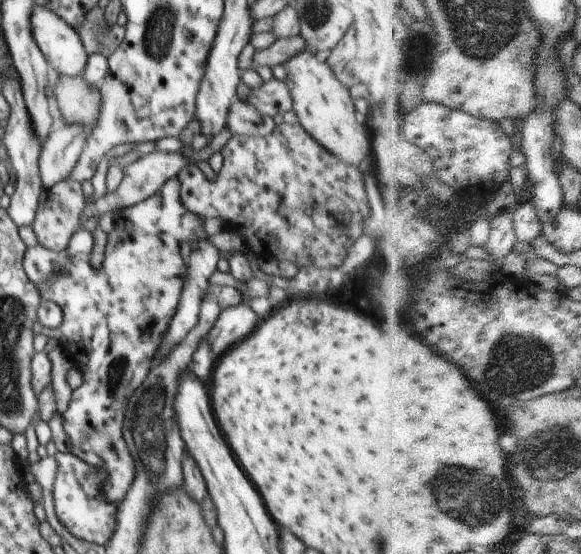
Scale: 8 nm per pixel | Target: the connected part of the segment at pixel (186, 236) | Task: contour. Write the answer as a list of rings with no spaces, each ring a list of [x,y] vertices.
[[[169,178],[155,194],[149,196],[143,202],[139,202],[130,208],[122,209],[119,213],[119,218],[115,222],[115,228],[107,234],[107,247],[105,248],[105,258],[103,258],[103,264],[95,270],[93,266],[89,264],[89,255],[92,252],[92,247],[94,246],[94,240],[91,232],[86,231],[85,229],[80,229],[73,234],[71,241],[69,242],[68,248],[61,251],[53,251],[44,248],[43,246],[35,246],[34,248],[26,248],[26,254],[24,255],[23,268],[29,282],[37,286],[41,298],[48,300],[49,302],[55,302],[57,306],[63,311],[63,322],[61,326],[57,329],[49,329],[40,324],[39,321],[36,321],[33,324],[34,335],[45,335],[50,339],[54,339],[60,344],[63,352],[72,360],[75,361],[75,368],[77,368],[82,374],[83,384],[73,390],[73,396],[71,396],[71,402],[67,404],[67,410],[61,414],[62,424],[65,433],[68,435],[72,450],[71,454],[77,456],[79,460],[87,462],[89,466],[95,466],[99,470],[105,470],[107,474],[107,480],[103,482],[103,498],[111,504],[115,502],[122,502],[123,498],[127,495],[127,490],[132,488],[135,484],[134,479],[139,474],[133,474],[135,472],[135,466],[133,466],[133,458],[126,446],[124,437],[122,436],[122,430],[125,428],[125,419],[124,415],[127,414],[127,404],[129,403],[129,398],[136,393],[139,389],[139,386],[142,386],[145,382],[145,378],[149,375],[152,361],[154,360],[155,350],[161,346],[163,342],[163,334],[167,332],[169,328],[169,322],[171,318],[175,316],[175,310],[177,309],[177,304],[179,304],[179,298],[181,298],[181,290],[183,290],[183,276],[187,272],[187,266],[185,265],[185,260],[181,256],[181,248],[179,244],[181,241],[189,242],[190,239],[199,238],[199,237],[208,237],[204,230],[204,220],[199,217],[197,214],[191,213],[189,210],[186,210],[185,206],[181,203],[180,200],[180,186],[179,180],[176,178]]]

